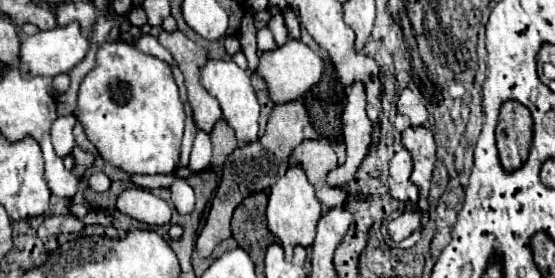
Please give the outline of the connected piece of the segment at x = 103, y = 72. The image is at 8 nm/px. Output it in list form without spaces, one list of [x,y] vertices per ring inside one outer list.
[[[104,41],[98,47],[96,67],[84,77],[80,85],[76,117],[84,125],[86,137],[96,145],[102,159],[112,163],[114,167],[120,167],[126,173],[172,173],[178,165],[186,113],[170,65],[158,57],[138,51],[130,43]]]

